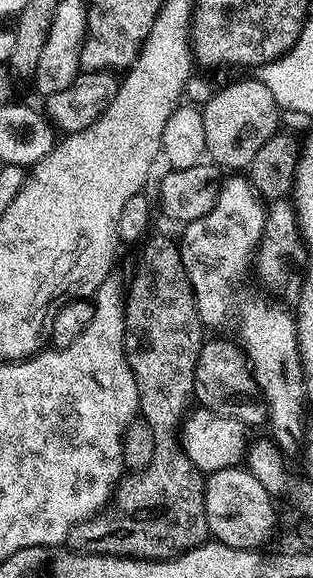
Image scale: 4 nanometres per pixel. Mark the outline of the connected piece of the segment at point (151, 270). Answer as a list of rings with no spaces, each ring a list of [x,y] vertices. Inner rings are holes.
[[[154,234],[144,240],[125,297],[125,356],[137,382],[137,402],[144,422],[155,437],[155,453],[144,464],[142,475],[126,478],[115,498],[104,511],[71,529],[67,543],[83,555],[120,555],[127,559],[173,559],[210,538],[205,512],[206,476],[194,467],[179,446],[176,435],[179,420],[190,410],[194,398],[193,382],[199,349],[203,342],[203,324],[197,315],[197,302],[191,281],[183,269],[181,249],[165,235]]]

